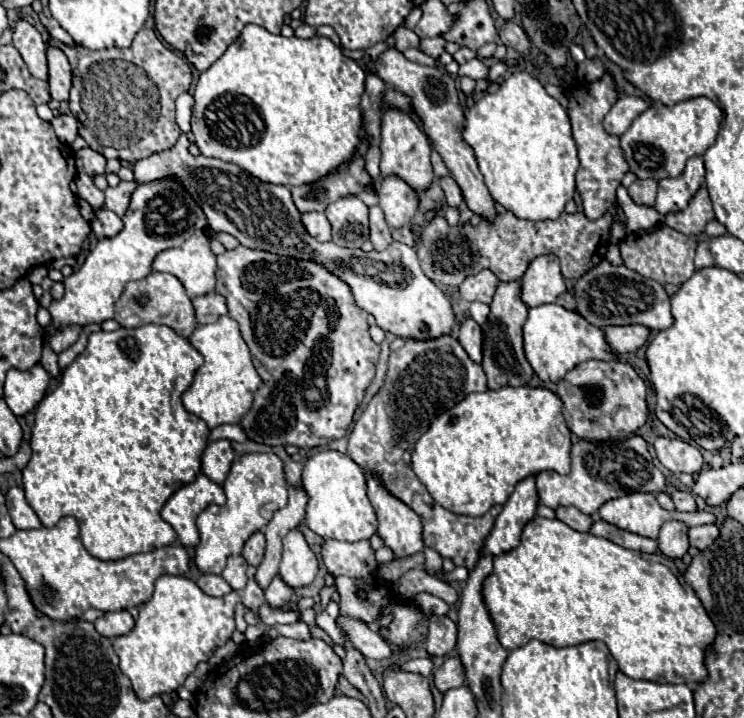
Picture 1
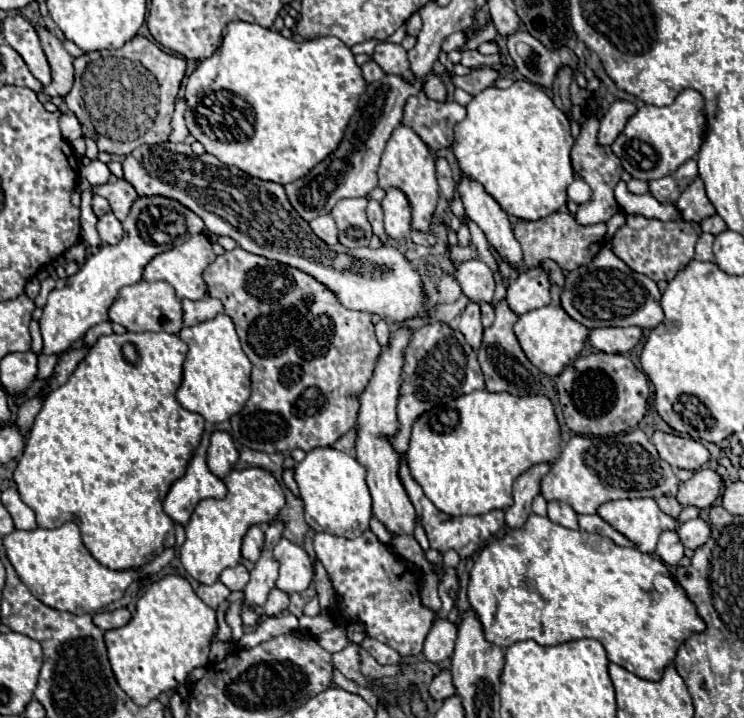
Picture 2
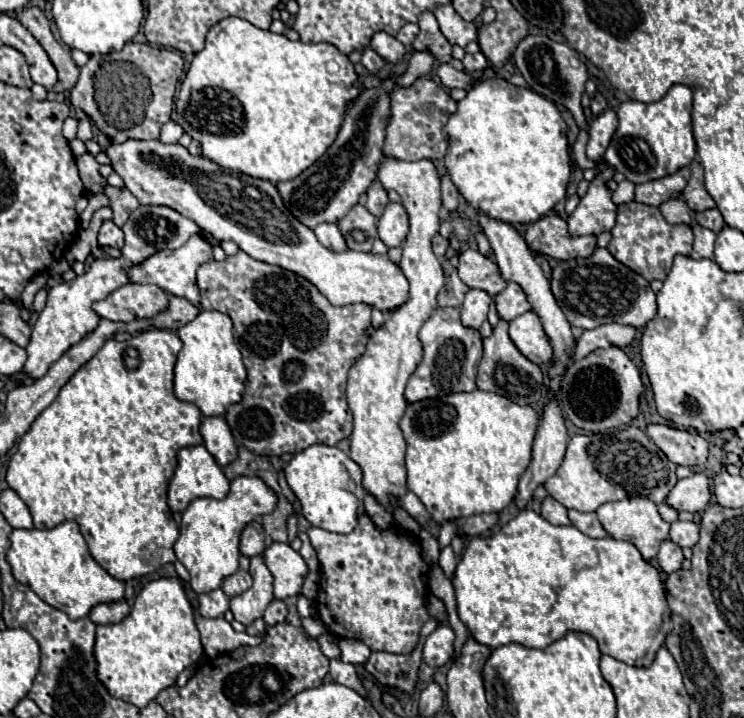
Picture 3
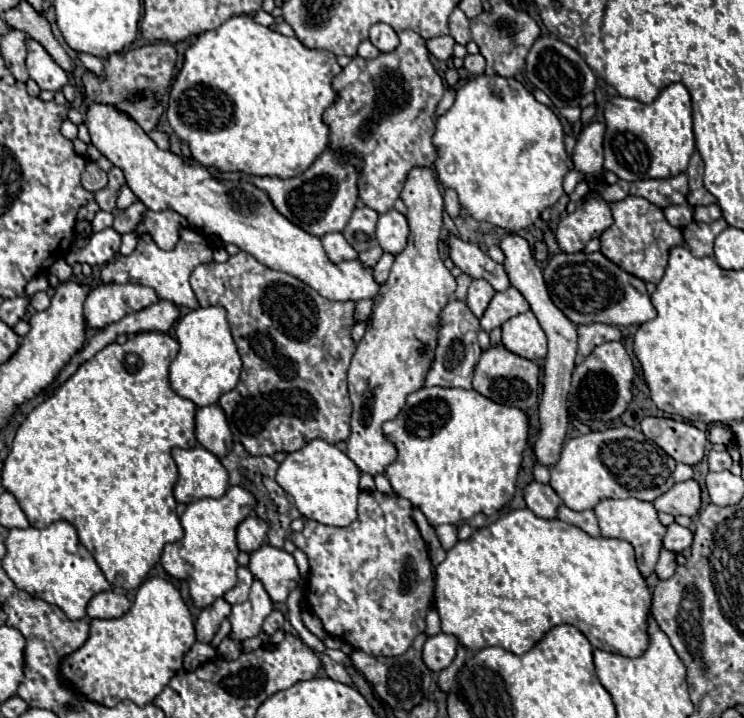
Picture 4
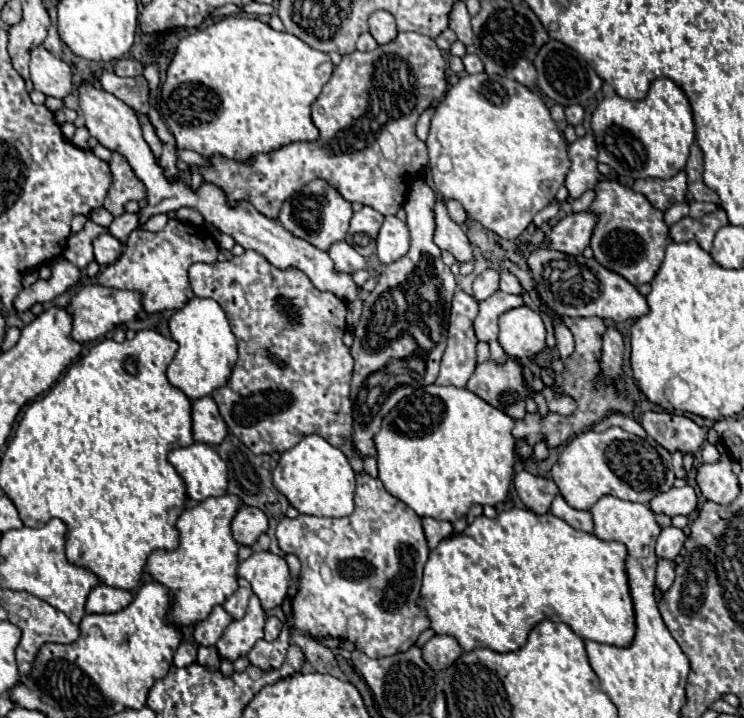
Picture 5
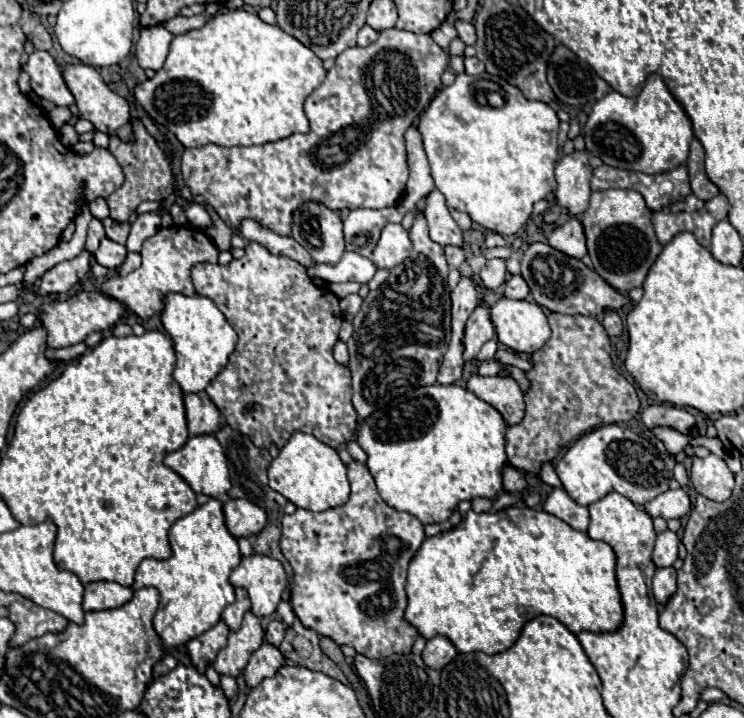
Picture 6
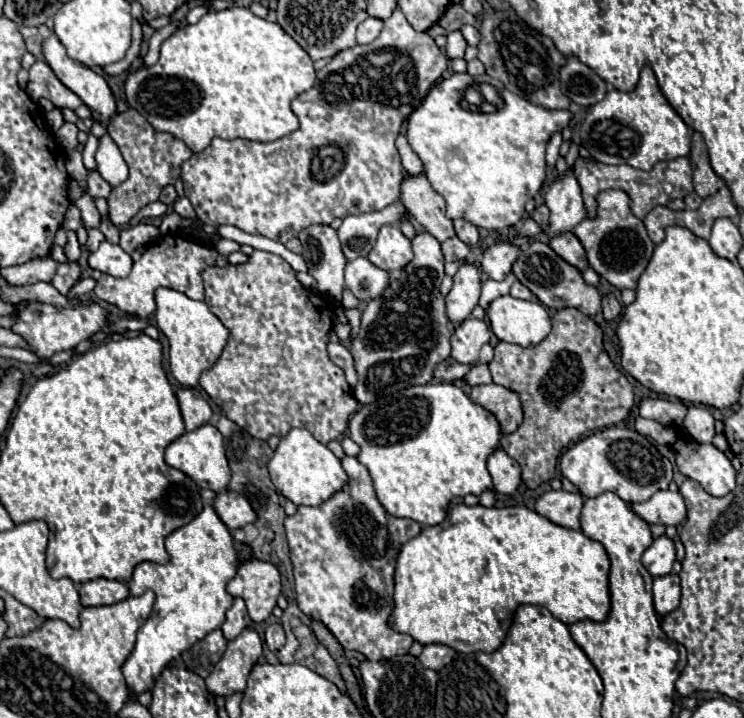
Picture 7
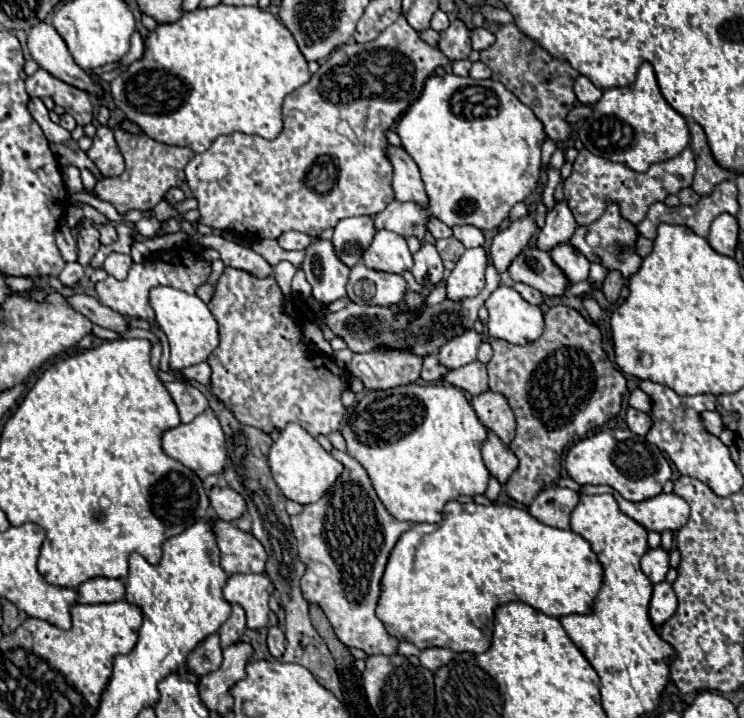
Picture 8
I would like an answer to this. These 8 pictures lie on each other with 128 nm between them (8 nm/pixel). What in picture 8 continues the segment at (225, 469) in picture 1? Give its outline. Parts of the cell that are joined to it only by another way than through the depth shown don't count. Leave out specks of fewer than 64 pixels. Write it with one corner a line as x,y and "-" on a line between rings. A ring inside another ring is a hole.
166,382
164,386
168,388
174,404
178,406
182,422
192,422
192,418
196,418
196,414
202,414
208,408
208,398
192,384

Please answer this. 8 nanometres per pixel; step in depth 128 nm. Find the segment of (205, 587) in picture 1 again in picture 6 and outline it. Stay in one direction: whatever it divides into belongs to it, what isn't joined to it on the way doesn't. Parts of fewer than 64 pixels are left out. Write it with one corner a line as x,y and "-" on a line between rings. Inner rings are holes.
220,620
216,626
212,626
204,634
200,634
188,642
190,660
200,672
204,672
206,662
214,662
216,652
226,646
228,632
230,632
230,628
224,624
224,620

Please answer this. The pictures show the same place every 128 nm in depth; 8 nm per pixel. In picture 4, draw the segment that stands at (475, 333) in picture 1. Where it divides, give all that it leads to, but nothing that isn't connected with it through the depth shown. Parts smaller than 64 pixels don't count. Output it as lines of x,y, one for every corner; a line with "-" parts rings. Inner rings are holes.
472,280
466,304
468,304
468,308
472,310
472,314
476,318
482,318
482,314
488,308
492,296
494,296
494,290
492,290
492,286
488,282
484,282
484,280

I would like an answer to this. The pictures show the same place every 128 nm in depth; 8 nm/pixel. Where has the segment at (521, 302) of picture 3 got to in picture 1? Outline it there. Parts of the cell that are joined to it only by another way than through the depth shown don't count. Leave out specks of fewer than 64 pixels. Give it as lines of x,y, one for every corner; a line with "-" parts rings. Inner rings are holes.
542,254
532,260
522,276
522,300
532,306
556,302
566,292
566,284
560,272
560,262
552,254

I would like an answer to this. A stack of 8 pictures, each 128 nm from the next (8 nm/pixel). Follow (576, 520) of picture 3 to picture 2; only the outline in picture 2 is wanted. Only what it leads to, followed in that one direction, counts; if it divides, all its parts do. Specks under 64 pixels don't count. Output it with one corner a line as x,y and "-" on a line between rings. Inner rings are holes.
592,514
592,516
580,516
578,518
580,522
580,530
586,530
586,532
594,532
594,534
600,534
600,536
606,536
610,540
614,540
618,546
634,546
624,534
620,534
618,530
614,530
608,522
604,522
598,514

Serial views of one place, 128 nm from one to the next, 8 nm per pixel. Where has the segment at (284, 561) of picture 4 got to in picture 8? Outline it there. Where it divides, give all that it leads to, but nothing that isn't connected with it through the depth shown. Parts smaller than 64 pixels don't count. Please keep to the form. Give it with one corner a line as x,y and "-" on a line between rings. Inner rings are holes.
232,574
224,586
224,598
246,610
246,624
252,630
268,624
268,600
272,592
274,582
268,574

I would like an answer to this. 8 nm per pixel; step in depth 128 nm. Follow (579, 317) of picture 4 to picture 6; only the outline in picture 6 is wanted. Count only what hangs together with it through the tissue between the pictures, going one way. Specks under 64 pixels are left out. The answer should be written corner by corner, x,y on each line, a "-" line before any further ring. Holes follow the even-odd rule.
542,242
530,244
520,264
522,264
522,278
526,280
532,298
536,300
536,304
548,308
550,312
598,316
598,314
604,314
604,310
620,310
632,304
628,294
608,286
608,282
604,282
604,278
600,278
596,270
588,268
584,262
576,258
570,258
554,250
548,244
542,244

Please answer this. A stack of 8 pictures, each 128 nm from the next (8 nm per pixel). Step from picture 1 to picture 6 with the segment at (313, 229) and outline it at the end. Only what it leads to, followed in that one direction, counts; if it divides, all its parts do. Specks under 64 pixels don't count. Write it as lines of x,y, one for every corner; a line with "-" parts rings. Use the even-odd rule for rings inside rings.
344,252
342,260
336,262
336,266
328,266
328,264
320,264
320,266
314,266
312,270
308,270
310,276
318,276
320,280
326,280
326,282
360,282
360,284
366,284
376,272
376,266
356,254
356,252

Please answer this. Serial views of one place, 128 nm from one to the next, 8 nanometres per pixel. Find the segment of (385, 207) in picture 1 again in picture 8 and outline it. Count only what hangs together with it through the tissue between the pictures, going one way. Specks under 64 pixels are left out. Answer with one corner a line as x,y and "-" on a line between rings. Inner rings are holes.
378,230
370,248
364,252
362,262
372,270
404,272
412,268
412,254
406,240
390,230

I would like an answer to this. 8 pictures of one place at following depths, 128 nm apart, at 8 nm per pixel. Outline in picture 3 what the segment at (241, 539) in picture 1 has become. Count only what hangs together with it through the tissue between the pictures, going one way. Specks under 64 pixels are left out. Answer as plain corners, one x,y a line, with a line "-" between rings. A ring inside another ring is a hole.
238,476
230,482
226,498
196,498
182,514
180,536
174,544
176,558
192,576
192,590
196,594
220,588
222,578
238,570
240,534
258,516
270,514
276,508
276,494
256,476

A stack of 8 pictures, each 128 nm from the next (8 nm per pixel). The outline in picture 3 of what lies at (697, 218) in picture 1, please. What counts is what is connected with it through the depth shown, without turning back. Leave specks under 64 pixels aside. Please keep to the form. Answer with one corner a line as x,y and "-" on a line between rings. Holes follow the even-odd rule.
694,162
690,166
690,170
692,170
692,176
690,176
690,180
688,180
688,184
682,192
682,200
688,204
688,208
692,212
704,212
704,210
714,208
714,200
704,188
704,170
702,170
702,166
698,162

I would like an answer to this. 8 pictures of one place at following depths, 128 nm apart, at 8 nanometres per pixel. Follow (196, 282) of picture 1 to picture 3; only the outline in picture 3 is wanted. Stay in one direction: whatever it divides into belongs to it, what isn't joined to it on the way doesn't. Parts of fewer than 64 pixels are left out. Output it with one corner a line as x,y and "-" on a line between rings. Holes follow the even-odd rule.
194,234
194,236
190,236
190,240
184,246
180,246
176,250
160,250
160,252
156,252
148,260
144,260
140,266
134,266
128,272
128,276
130,276
130,282
156,284
162,290
166,290
168,294
186,298
194,306
200,306
200,290
196,286
196,270
198,270
200,264
204,264
208,260
212,260
212,246
200,234

